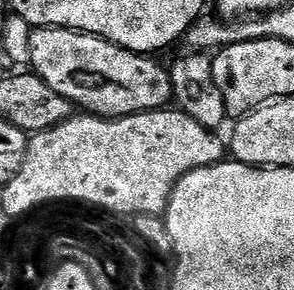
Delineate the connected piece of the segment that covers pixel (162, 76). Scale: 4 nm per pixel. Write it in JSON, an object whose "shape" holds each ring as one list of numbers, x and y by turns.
{"shape":[[39,27,31,30,31,59,29,66,32,68,33,74,39,75,44,81,44,85,56,89,56,93,60,93,60,97,64,97,67,103,81,109,83,112,96,115,100,119,123,119,129,115,142,115,146,111,161,111,171,106,174,98,174,86,170,80,169,70,165,66,162,68,154,59,157,58,150,55,140,55,136,51,129,51,120,45,108,42,107,39,101,39,99,35,85,35,82,31,69,31,63,27]]}

